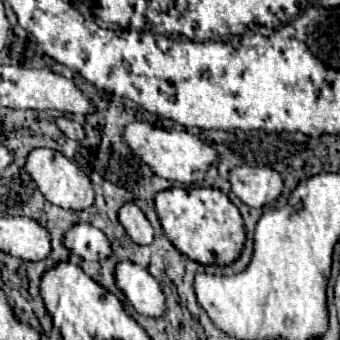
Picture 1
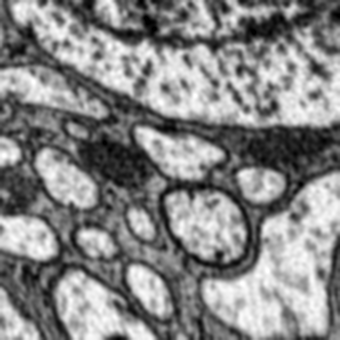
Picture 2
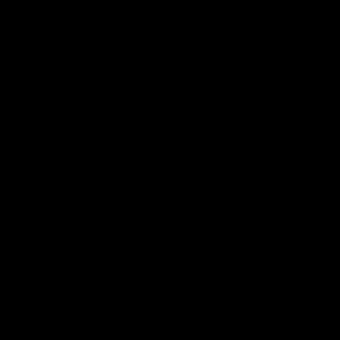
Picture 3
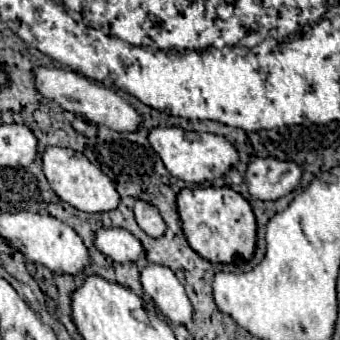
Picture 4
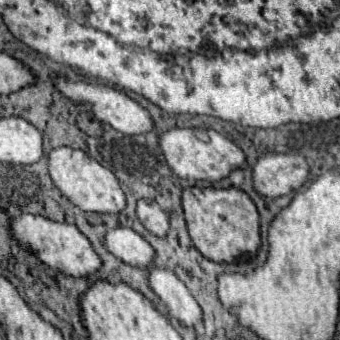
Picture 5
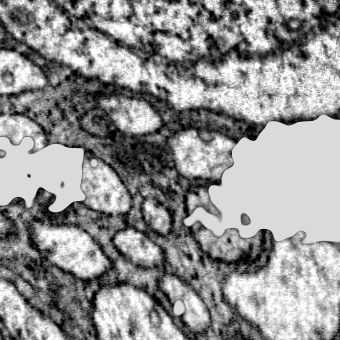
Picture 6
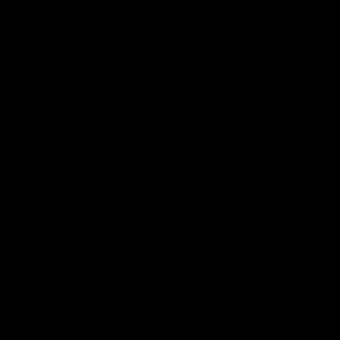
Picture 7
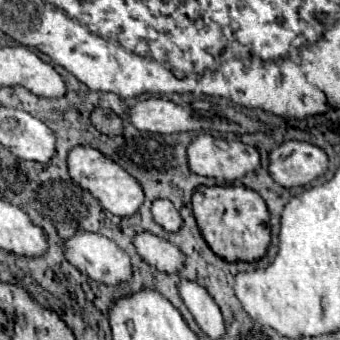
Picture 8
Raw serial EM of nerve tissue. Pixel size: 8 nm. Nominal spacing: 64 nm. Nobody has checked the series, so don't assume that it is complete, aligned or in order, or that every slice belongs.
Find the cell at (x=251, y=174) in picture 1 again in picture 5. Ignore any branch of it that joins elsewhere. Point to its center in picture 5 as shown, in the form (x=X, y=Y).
(x=275, y=175)

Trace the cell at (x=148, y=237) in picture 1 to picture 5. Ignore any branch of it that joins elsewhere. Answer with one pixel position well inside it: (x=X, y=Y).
(x=151, y=215)

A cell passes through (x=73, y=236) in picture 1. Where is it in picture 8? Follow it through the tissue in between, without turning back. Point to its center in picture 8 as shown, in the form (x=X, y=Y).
(x=162, y=255)

